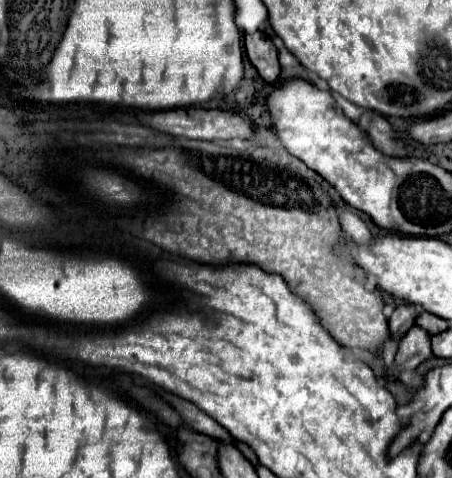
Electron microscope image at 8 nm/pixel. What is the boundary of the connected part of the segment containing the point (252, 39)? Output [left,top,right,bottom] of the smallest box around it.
[244,31,280,85]

